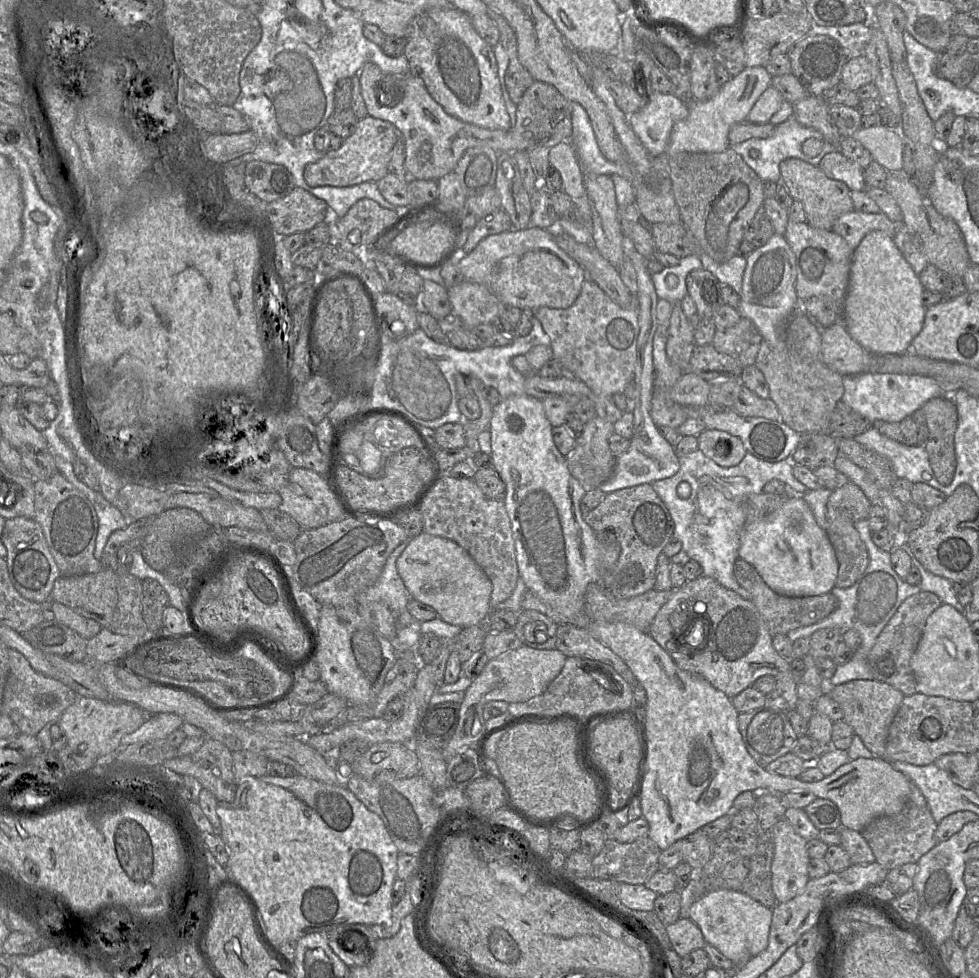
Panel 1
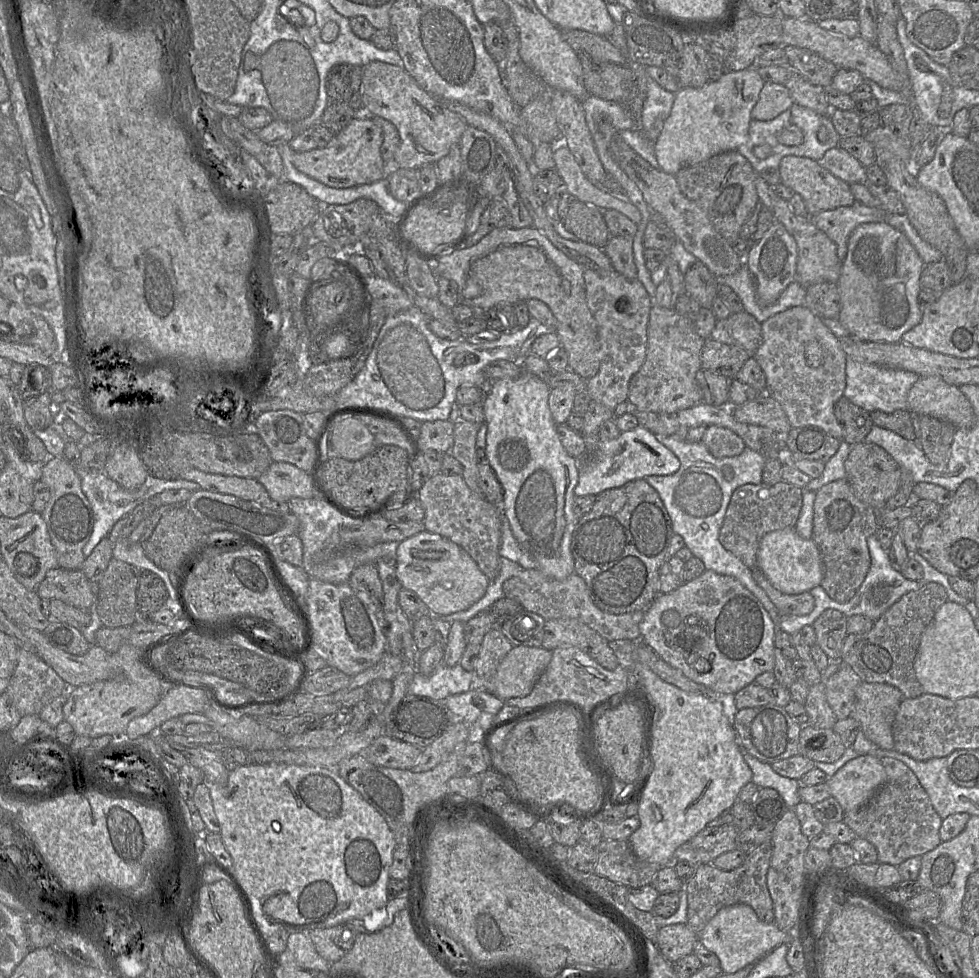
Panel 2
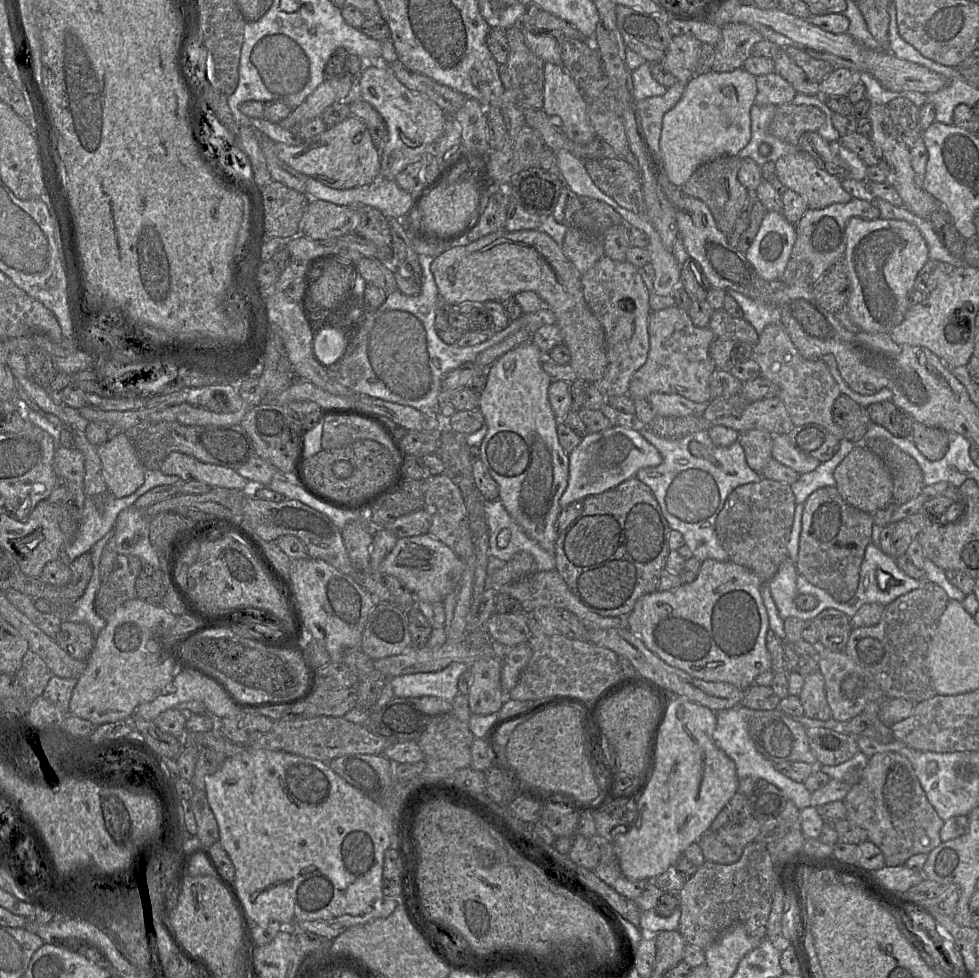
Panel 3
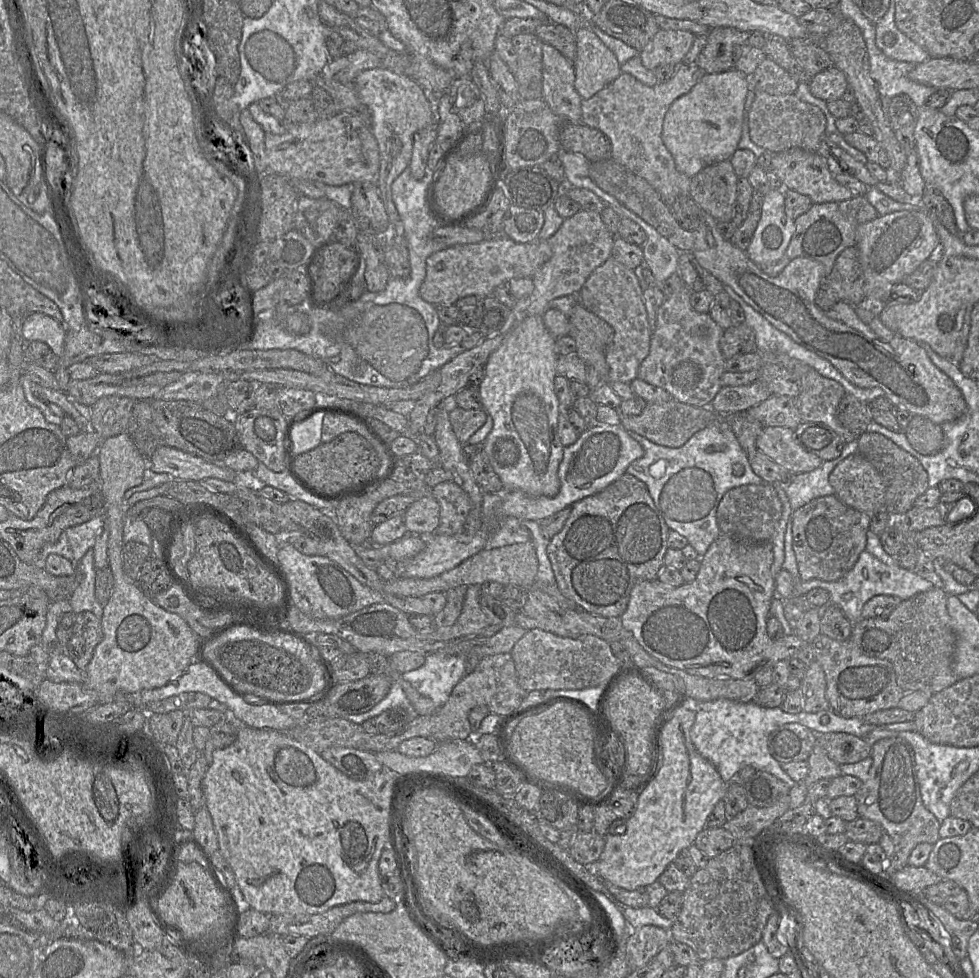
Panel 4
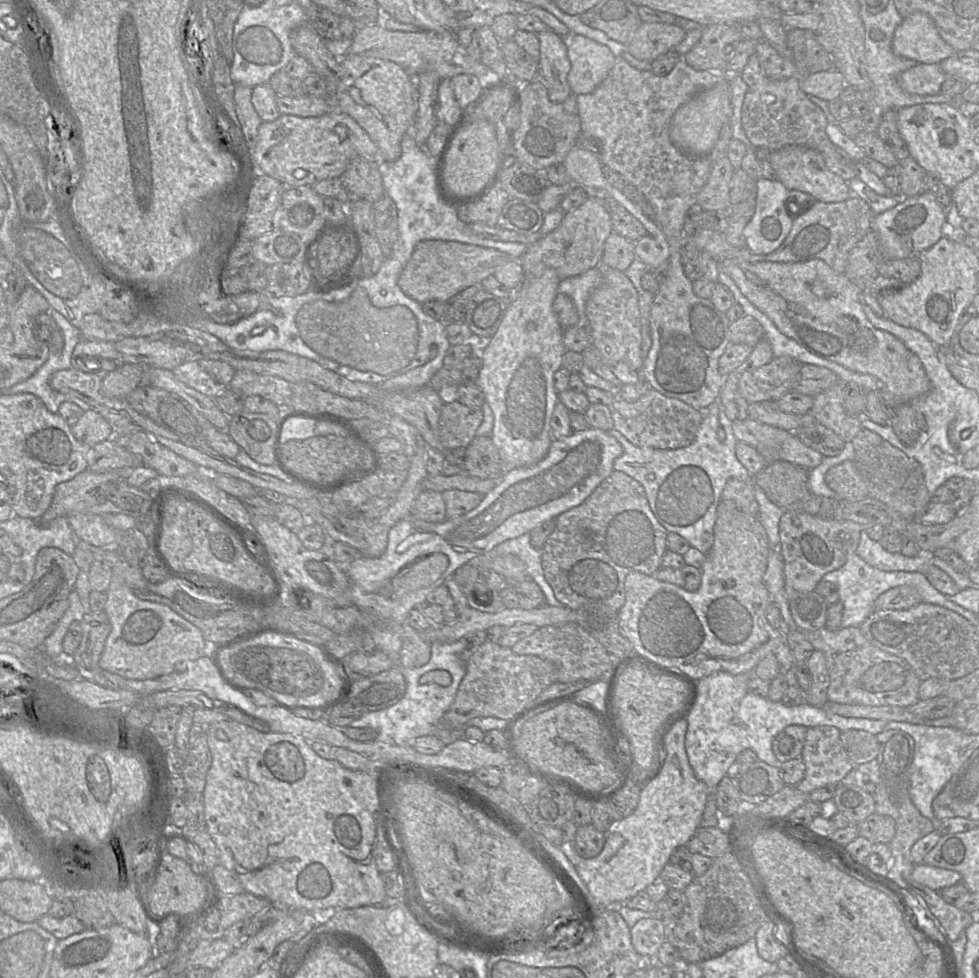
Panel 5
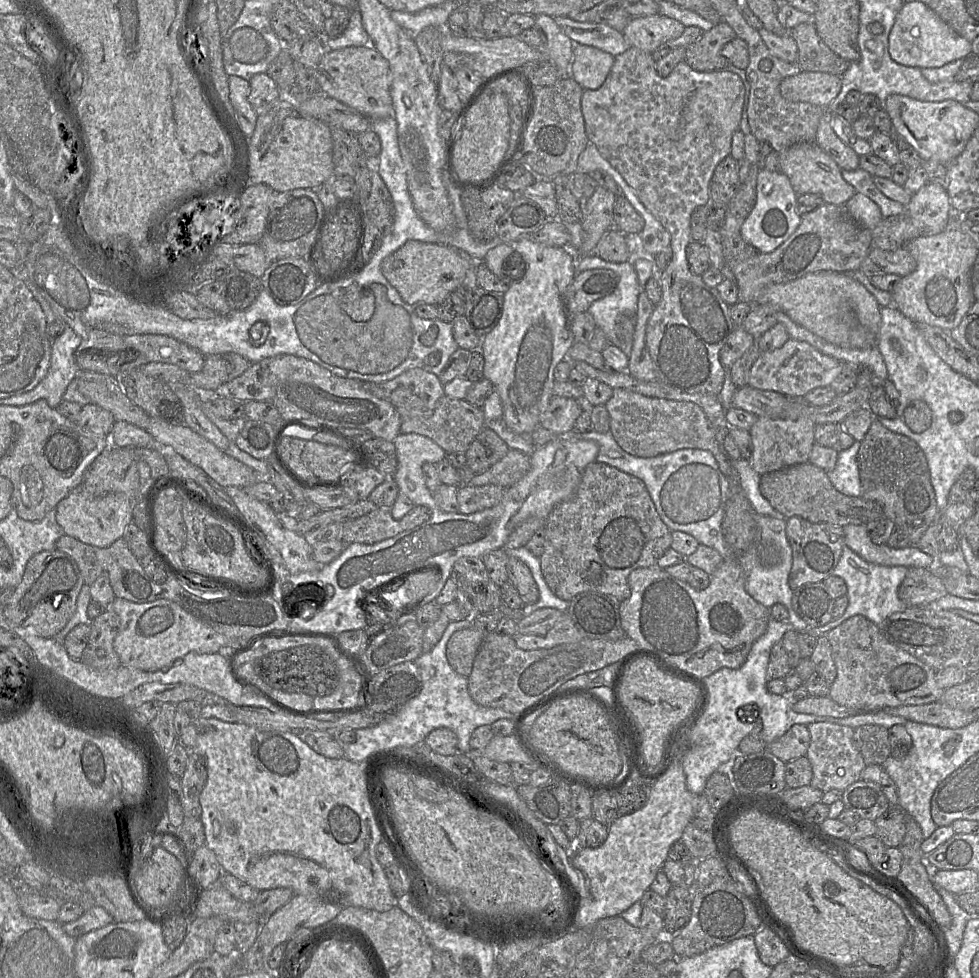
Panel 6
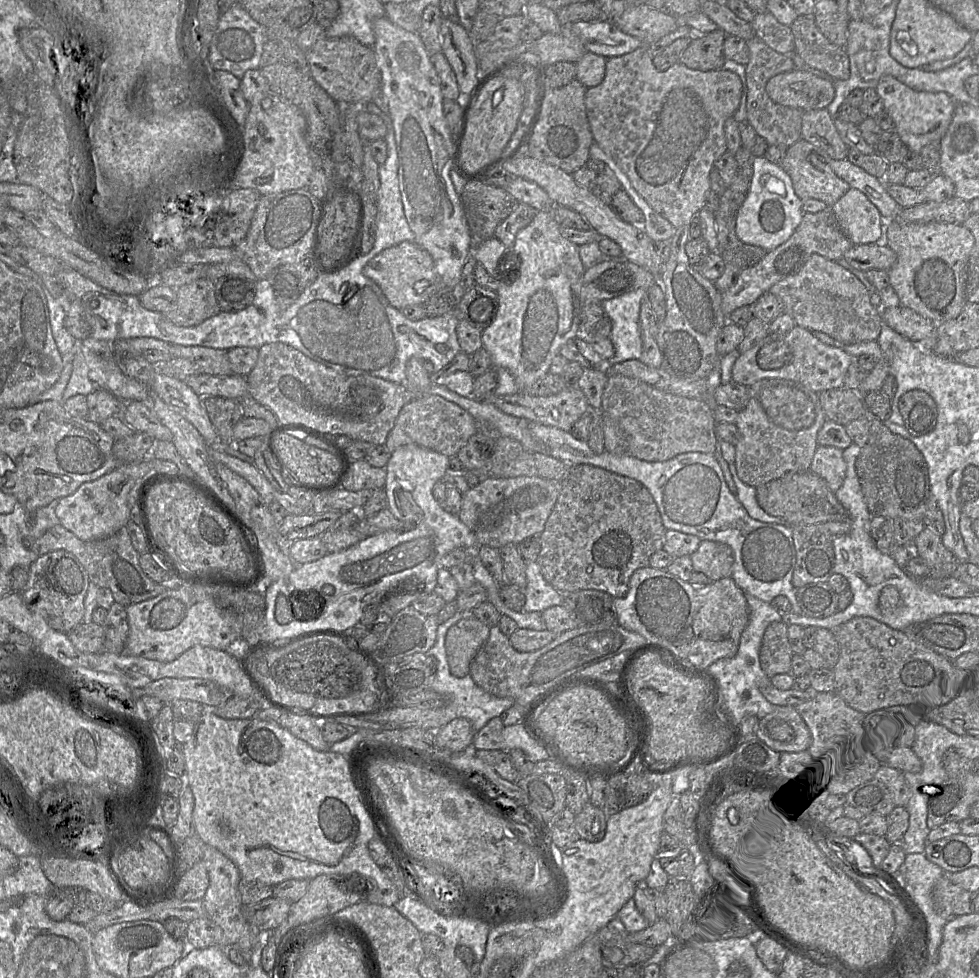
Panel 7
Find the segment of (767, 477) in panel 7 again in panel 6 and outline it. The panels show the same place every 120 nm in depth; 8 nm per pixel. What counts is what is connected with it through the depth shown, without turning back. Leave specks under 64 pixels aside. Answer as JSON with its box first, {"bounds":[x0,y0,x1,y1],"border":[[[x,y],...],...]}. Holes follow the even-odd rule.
{"bounds":[748,417,816,474],"border":[[[758,417],[749,430],[753,452],[748,462],[759,474],[781,470],[809,461],[812,447],[815,445],[814,431],[816,424],[806,417],[797,419],[769,419]]]}

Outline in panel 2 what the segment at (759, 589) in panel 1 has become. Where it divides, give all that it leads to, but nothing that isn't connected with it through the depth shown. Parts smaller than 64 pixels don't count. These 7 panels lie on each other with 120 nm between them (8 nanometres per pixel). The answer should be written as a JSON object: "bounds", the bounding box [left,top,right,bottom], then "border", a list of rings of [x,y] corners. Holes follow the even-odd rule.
{"bounds":[751,569,815,618],"border":[[[759,569],[751,571],[756,583],[766,592],[776,607],[779,618],[785,616],[805,616],[813,611],[815,599],[809,592],[796,595],[784,594],[775,589]]]}

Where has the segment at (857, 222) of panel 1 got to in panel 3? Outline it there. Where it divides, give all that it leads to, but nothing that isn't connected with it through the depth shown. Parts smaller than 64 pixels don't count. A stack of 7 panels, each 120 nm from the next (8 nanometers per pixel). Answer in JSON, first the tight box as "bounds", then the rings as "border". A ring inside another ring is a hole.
{"bounds":[778,198,880,287],"border":[[[852,198],[847,203],[832,204],[824,209],[808,208],[804,216],[795,225],[796,240],[785,271],[778,280],[783,283],[792,282],[798,264],[801,261],[806,261],[811,264],[811,279],[814,287],[833,264],[843,259],[846,250],[845,226],[848,220],[854,217],[865,220],[878,219],[880,218],[880,210],[875,202],[858,198]]]}

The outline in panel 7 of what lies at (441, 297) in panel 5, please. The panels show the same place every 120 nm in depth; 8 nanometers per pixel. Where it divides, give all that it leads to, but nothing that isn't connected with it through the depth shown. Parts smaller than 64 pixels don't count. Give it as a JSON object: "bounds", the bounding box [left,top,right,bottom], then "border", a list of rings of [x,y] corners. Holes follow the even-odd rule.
{"bounds":[363,241,442,310],"border":[[[403,241],[384,249],[365,265],[363,274],[380,287],[388,302],[398,310],[411,305],[423,305],[433,293],[442,288],[442,280],[436,272],[432,256],[415,242]]]}

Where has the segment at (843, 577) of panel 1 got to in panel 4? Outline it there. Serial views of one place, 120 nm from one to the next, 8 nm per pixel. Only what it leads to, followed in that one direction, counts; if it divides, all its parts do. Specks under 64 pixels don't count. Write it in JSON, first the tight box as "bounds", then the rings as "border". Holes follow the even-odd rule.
{"bounds":[792,495,871,582],"border":[[[835,495],[815,498],[793,511],[792,532],[799,578],[833,582],[844,577],[865,550],[871,515],[842,503]]]}

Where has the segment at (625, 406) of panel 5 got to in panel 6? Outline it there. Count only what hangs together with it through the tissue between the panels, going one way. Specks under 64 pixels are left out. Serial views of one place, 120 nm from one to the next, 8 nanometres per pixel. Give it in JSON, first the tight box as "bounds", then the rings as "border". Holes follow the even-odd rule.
{"bounds":[605,389,731,485],"border":[[[613,389],[611,399],[605,404],[610,415],[610,432],[618,445],[627,453],[643,458],[655,457],[681,449],[702,449],[713,454],[721,472],[731,485],[731,467],[718,449],[714,432],[704,411],[696,404],[665,398],[648,397],[627,389]]]}

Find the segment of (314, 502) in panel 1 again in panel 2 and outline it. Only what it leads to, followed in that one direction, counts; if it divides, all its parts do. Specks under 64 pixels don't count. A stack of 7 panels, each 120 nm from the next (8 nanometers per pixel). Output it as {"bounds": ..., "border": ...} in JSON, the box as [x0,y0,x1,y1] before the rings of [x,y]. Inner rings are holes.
{"bounds":[257,461,322,502],"border":[[[273,461],[257,480],[269,497],[276,501],[288,502],[292,498],[309,499],[316,496],[322,499],[313,472],[306,472],[290,463]]]}

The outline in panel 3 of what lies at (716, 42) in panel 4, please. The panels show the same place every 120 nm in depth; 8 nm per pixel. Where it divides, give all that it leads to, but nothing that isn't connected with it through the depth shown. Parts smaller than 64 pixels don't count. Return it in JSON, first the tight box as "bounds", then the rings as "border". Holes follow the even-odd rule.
{"bounds":[713,23,762,72],"border":[[[728,23],[721,27],[721,37],[715,46],[713,72],[730,72],[743,66],[744,61],[751,56],[753,45],[760,41],[762,36],[753,28],[742,23]]]}

